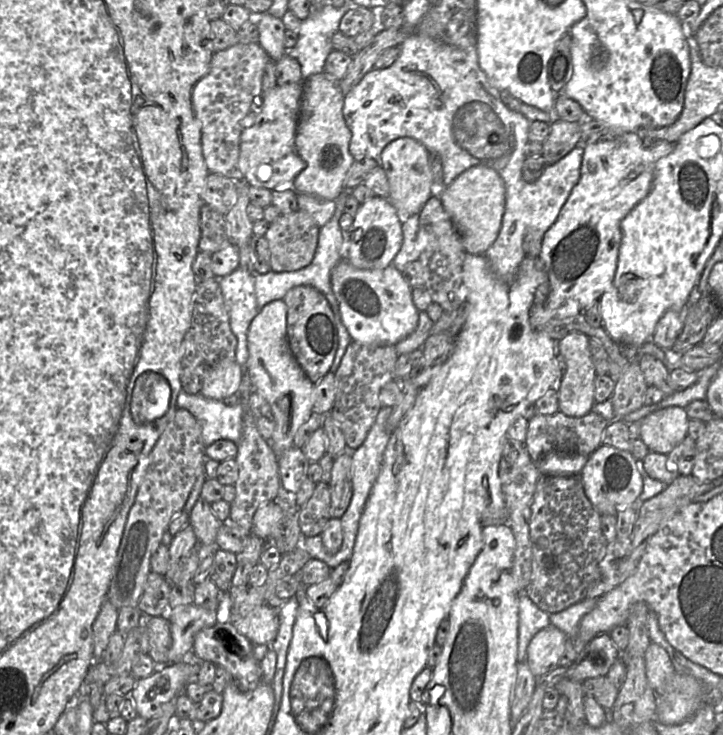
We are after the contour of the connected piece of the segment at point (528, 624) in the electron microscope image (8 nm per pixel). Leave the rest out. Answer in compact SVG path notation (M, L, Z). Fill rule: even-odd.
M520 594L518 663L526 661L527 649L531 640L548 625L550 625L550 614L540 609L527 594Z

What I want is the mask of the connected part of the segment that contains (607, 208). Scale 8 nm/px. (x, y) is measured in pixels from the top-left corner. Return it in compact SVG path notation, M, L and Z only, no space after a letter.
M623 133L612 138L601 138L597 141L586 141L582 143L584 146L584 154L581 163L581 173L578 183L572 189L567 201L563 205L555 223L545 232L541 244L541 252L539 260L546 271L550 284L550 291L544 305L533 305L530 315L530 322L533 328L543 327L552 319L565 319L584 313L595 301L610 288L613 283L617 269L619 247L621 244L621 228L622 219L649 193L654 178L654 170L656 163L663 157L669 155L675 149L675 143L668 141L653 141L649 138L641 138L637 133Z

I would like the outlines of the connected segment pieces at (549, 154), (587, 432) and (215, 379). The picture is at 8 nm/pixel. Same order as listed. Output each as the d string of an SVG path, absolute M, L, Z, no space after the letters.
M556 119L550 124L550 133L543 142L541 153L549 165L558 162L577 145L582 145L580 123Z
M560 410L551 415L535 414L529 419L525 446L537 466L545 455L553 451L589 456L602 444L607 425L608 421L594 411L580 417L568 416Z
M224 360L206 373L200 394L206 398L222 400L239 390L243 368L236 360Z

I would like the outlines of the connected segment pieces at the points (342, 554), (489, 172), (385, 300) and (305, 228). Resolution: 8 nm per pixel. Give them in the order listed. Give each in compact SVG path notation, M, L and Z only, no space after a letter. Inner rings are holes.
M382 406L364 442L354 451L351 451L352 497L346 512L340 519L343 528L343 542L340 549L334 554L327 552L323 545L321 535L303 537L302 539L301 545L309 553L310 557L324 561L331 569L335 568L342 562L349 562L352 558L359 531L360 519L372 487L380 473L384 452L391 437L391 432L388 430L388 419L392 413L392 410L392 407Z
M472 166L448 186L441 186L439 196L466 252L484 255L499 234L505 211L505 184L498 172L487 166Z
M344 258L332 270L331 286L353 341L396 345L417 328L419 311L412 299L412 288L392 264L382 269L359 269Z
M304 211L280 214L264 235L270 251L271 271L292 272L311 264L319 227Z

